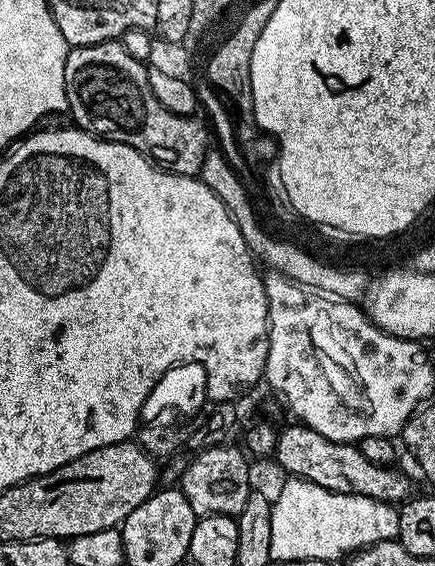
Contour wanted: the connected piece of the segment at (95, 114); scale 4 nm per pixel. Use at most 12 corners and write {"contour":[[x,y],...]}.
{"contour":[[122,42],[71,47],[74,126],[195,177],[198,118],[169,113]]}

